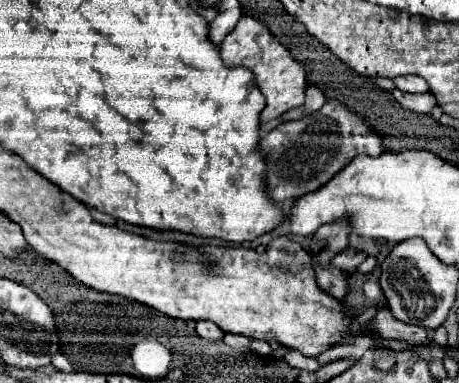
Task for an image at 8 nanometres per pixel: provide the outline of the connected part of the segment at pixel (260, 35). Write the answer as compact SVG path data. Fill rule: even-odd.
M243 17L237 23L237 27L229 33L229 37L225 37L225 41L221 43L219 49L221 49L221 59L227 65L243 65L253 71L257 85L267 99L267 105L261 113L261 123L277 119L279 115L283 115L289 109L295 109L303 103L305 87L307 87L303 63L295 61L291 57L289 49L283 43L279 43L261 21L257 21L253 17Z

